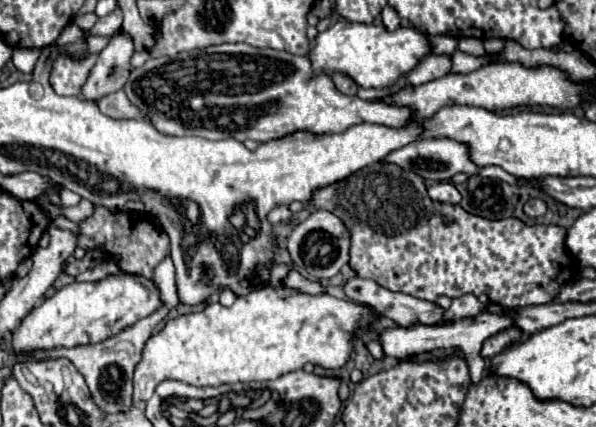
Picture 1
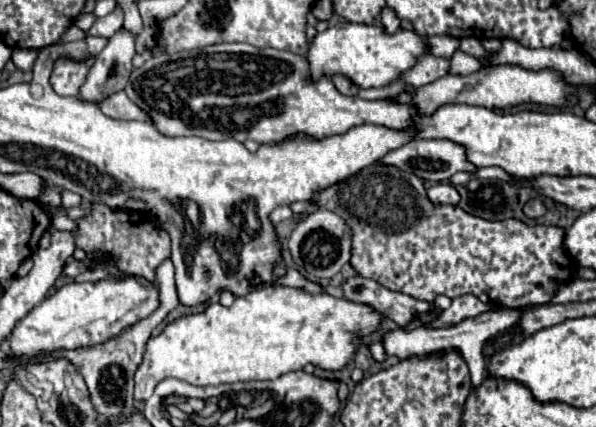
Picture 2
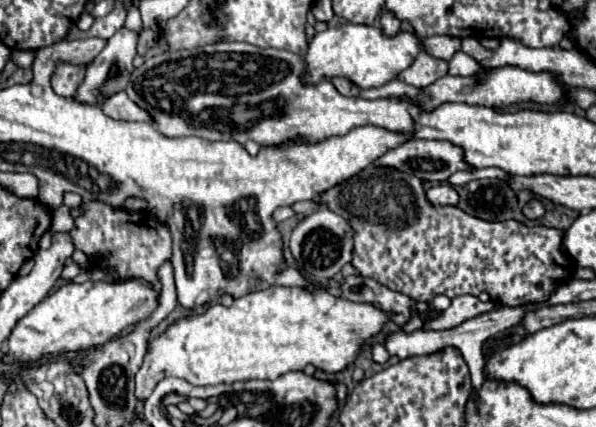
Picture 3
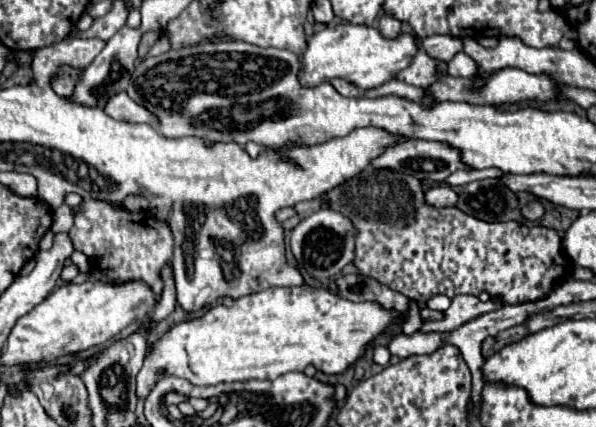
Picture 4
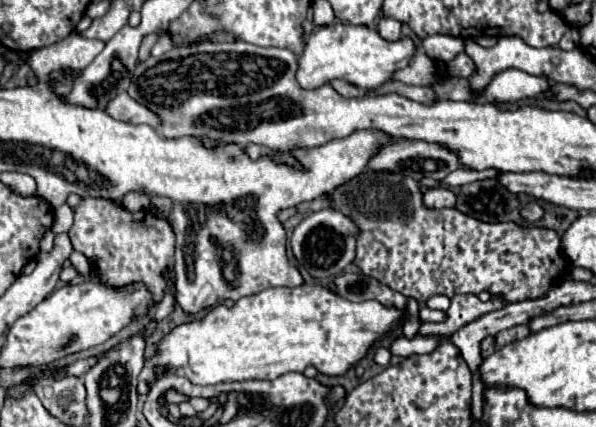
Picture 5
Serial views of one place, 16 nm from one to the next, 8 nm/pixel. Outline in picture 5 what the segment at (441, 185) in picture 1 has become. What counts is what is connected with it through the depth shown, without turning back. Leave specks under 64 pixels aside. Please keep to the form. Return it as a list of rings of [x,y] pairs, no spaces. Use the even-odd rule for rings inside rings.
[[[430,188],[424,192],[424,206],[426,208],[454,208],[456,198],[450,190],[444,188]]]

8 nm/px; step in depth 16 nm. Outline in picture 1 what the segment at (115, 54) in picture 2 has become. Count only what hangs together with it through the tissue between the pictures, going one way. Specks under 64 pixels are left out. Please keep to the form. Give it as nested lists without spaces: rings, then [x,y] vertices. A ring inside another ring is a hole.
[[[118,30],[110,44],[98,54],[94,68],[88,74],[86,84],[82,86],[82,98],[96,102],[112,92],[118,92],[128,82],[132,72],[130,58],[134,54],[132,36],[124,30]]]

